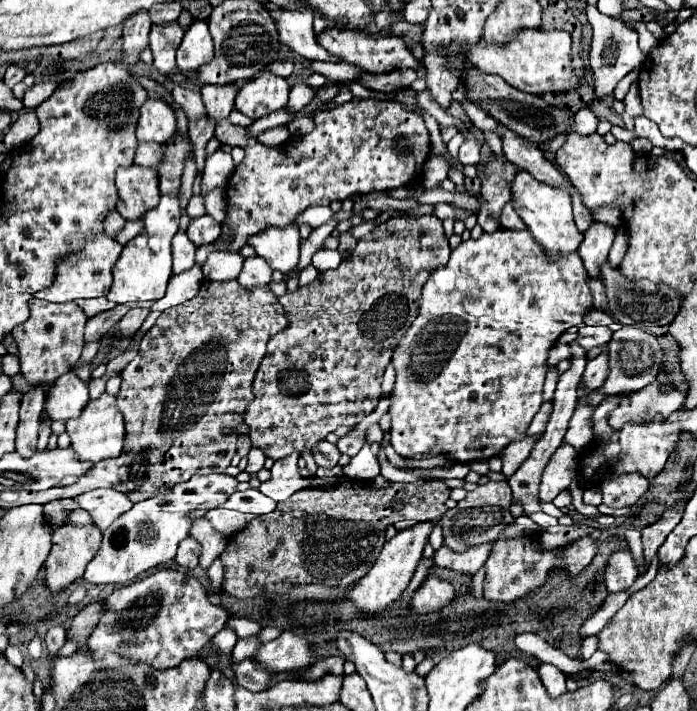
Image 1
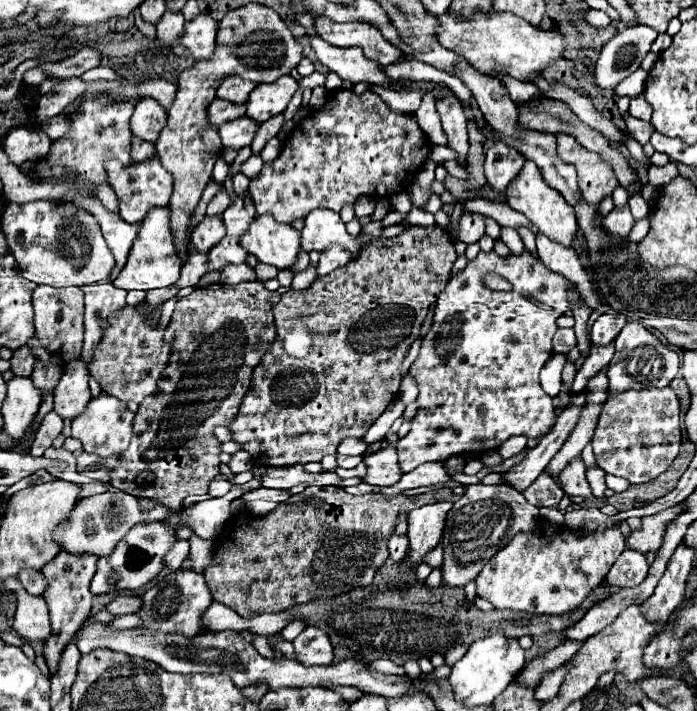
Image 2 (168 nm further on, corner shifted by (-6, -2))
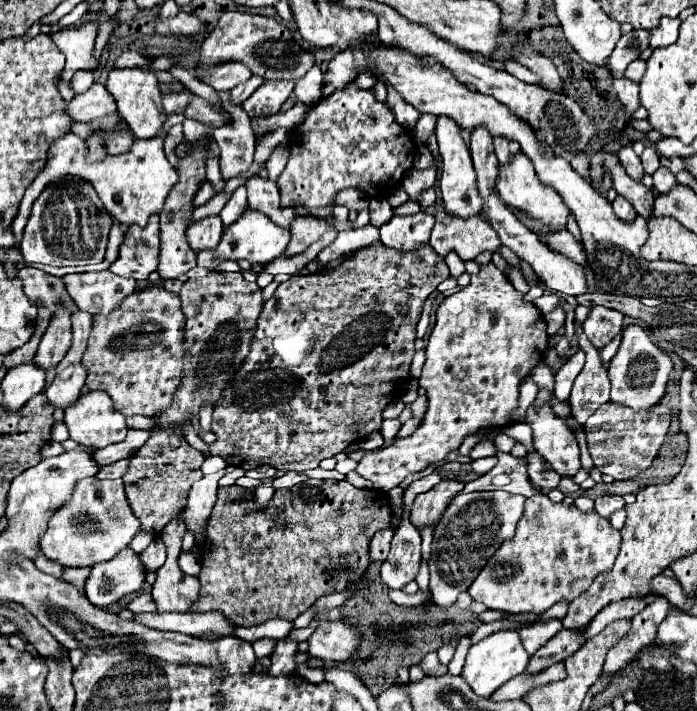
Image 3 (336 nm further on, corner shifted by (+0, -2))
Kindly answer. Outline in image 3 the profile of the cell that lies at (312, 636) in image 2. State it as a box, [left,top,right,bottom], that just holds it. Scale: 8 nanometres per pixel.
[307,621,361,661]

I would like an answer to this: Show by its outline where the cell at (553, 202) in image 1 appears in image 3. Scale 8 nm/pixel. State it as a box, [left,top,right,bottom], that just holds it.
[497,155,569,229]

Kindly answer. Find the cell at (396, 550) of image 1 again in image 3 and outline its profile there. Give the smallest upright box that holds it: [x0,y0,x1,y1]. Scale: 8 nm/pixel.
[411,481,463,531]

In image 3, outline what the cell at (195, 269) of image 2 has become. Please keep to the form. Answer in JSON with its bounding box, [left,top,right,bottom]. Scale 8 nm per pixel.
[197,211,289,271]

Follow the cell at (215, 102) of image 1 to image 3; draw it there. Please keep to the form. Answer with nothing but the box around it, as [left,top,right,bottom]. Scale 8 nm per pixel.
[197,63,251,91]

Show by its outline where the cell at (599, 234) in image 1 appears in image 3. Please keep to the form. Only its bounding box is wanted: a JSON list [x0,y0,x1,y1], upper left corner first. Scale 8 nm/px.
[611,195,637,221]

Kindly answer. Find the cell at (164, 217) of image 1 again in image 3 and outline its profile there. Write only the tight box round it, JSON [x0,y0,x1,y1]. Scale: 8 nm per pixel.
[111,215,159,281]

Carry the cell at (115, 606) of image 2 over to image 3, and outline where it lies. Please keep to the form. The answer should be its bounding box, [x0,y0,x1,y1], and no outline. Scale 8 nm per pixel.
[127,593,155,613]

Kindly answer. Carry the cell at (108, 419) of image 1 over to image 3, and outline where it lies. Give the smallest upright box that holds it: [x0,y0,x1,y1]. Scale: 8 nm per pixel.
[65,391,127,449]

